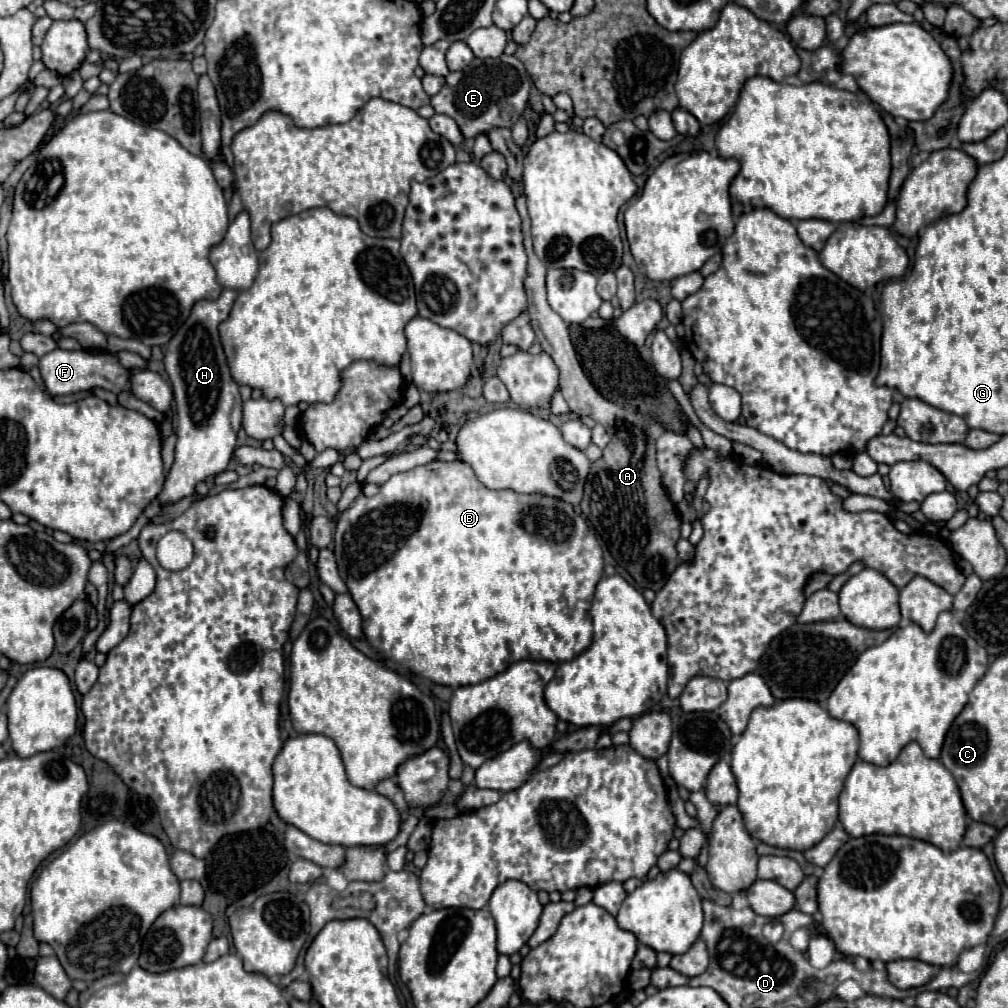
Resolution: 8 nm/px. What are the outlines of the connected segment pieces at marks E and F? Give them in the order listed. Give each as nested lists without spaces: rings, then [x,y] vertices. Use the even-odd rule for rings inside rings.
[[[498,56],[498,58],[476,58],[468,68],[460,72],[450,72],[446,76],[446,84],[432,98],[432,108],[438,114],[446,114],[456,120],[464,138],[476,138],[478,134],[490,132],[496,128],[512,128],[514,122],[522,116],[530,100],[530,76],[522,62],[514,56]]]
[[[56,348],[40,358],[40,374],[46,384],[46,390],[52,396],[64,396],[64,394],[76,394],[86,392],[90,388],[104,388],[114,394],[128,390],[128,370],[118,364],[114,354],[110,352],[90,352],[90,350],[62,350]]]

